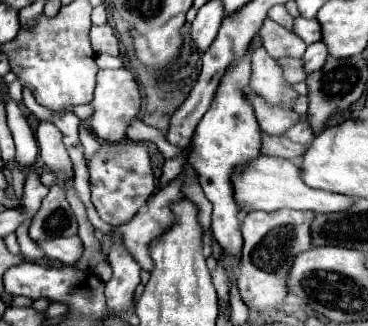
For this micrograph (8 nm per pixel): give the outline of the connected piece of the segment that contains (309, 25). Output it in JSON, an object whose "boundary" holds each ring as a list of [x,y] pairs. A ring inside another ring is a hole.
{"boundary":[[[302,16],[294,20],[294,32],[296,32],[306,44],[318,42],[318,40],[322,38],[320,22],[318,22],[318,20],[306,20],[306,18],[302,18]]]}

